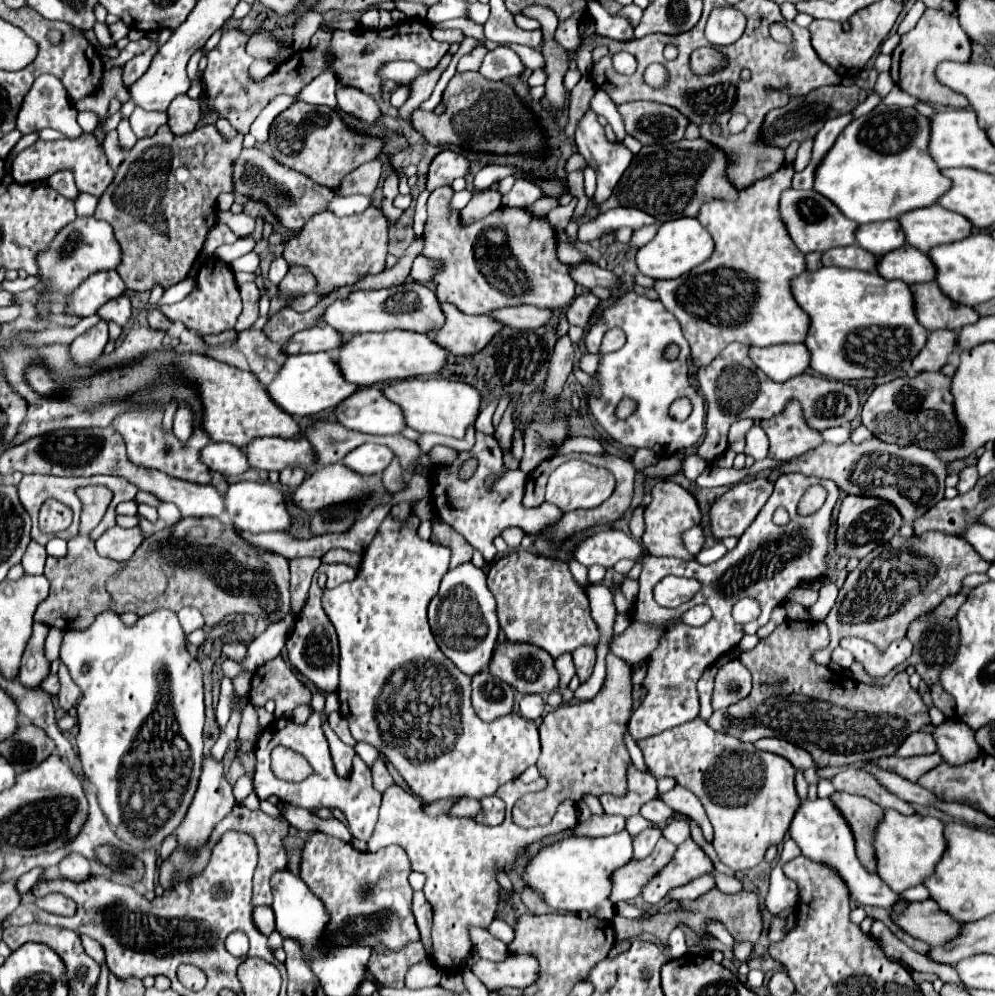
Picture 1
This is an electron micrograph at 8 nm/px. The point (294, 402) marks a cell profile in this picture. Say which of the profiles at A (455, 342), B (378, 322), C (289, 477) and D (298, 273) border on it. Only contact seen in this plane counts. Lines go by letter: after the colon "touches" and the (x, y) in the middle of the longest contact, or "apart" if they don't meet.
A: apart
B: apart
C: apart
D: apart

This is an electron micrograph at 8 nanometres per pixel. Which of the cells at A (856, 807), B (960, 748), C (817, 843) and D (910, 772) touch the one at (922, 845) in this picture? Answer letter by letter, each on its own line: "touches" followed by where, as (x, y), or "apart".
A: touches (874, 838)
B: apart
C: touches (887, 885)
D: apart

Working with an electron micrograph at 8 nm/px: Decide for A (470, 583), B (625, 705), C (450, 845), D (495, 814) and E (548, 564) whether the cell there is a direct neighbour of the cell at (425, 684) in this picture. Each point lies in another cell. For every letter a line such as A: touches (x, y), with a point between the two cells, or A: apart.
A: touches (433, 634)
B: touches (539, 743)
C: touches (413, 794)
D: touches (486, 796)
E: apart

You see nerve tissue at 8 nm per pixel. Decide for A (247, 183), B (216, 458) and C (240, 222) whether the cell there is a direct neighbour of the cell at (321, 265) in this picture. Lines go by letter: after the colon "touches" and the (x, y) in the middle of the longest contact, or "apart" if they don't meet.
A: touches (307, 220)
B: apart
C: apart

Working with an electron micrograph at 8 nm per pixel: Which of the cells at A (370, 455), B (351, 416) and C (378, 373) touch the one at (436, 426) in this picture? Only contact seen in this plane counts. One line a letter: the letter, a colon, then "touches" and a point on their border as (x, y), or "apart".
A: apart
B: touches (396, 404)
C: touches (411, 378)

